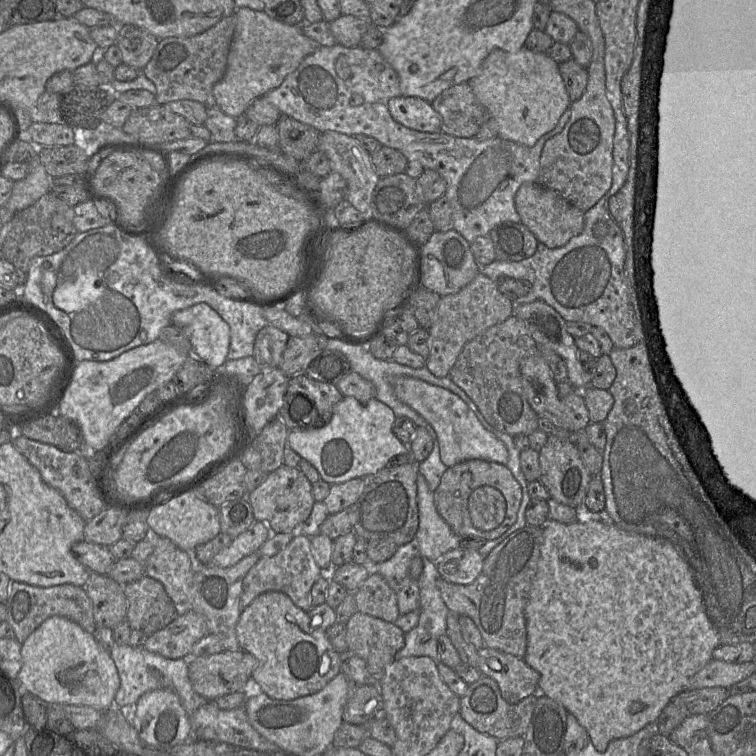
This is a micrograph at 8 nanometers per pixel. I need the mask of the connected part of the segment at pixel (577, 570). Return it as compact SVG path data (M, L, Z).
M604 515L589 516L570 524L548 519L540 526L543 538L540 557L524 609L527 646L523 660L540 675L539 694L553 699L574 715L587 731L596 750L604 752L610 741L632 736L646 725L656 723L668 702L680 692L688 690L691 678L713 660L713 651L720 645L720 635L706 613L688 563L670 541L622 530L606 520Z

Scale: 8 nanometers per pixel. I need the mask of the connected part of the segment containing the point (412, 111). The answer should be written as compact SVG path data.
M399 96L386 103L392 118L405 127L420 132L441 131L442 117L432 104L416 96Z

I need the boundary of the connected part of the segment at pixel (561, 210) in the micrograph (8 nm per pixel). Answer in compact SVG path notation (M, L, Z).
M535 182L523 183L514 196L515 209L521 223L536 240L550 249L564 246L572 237L581 233L584 226L584 212L571 205L556 191Z

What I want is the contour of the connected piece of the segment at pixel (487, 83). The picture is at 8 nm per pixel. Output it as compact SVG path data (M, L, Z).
M525 46L516 52L492 50L482 62L478 73L468 81L474 95L495 123L497 137L525 146L533 146L557 124L563 112L572 103L558 71L558 63L547 53L528 50Z

